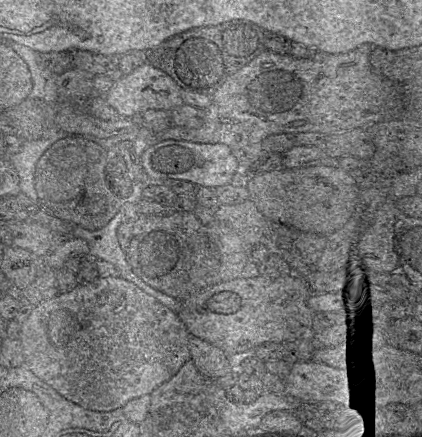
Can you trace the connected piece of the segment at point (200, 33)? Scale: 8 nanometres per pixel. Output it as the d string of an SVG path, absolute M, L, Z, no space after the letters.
M246 20L192 28L179 33L147 53L147 62L169 75L187 92L213 94L228 77L266 50L265 31Z

